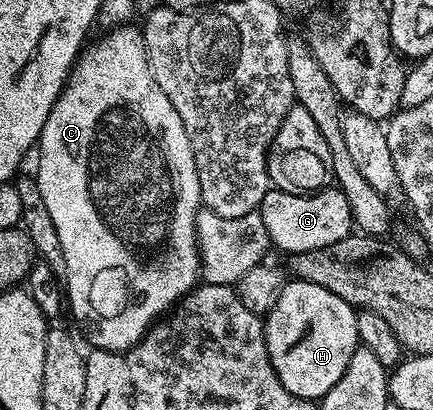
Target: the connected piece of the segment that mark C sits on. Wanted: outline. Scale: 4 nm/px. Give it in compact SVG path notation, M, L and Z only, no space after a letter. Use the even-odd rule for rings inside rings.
M121 26L113 28L111 31L105 31L100 37L101 40L93 39L81 51L80 55L76 57L76 63L72 66L72 72L68 75L68 83L64 85L64 89L60 92L60 97L54 102L54 106L50 110L50 114L46 118L46 126L40 131L40 138L38 141L38 153L40 152L40 165L34 171L34 179L38 190L42 194L42 200L48 210L50 210L50 218L54 218L54 226L58 230L58 242L62 246L62 254L66 258L66 274L63 279L66 281L66 304L72 312L81 320L82 323L88 327L88 336L93 341L91 342L95 347L105 348L111 352L124 352L128 348L133 348L137 342L143 338L144 333L161 319L179 301L180 297L191 292L193 288L197 287L198 281L202 276L202 269L200 267L200 245L196 242L196 213L200 211L202 205L200 202L200 183L198 182L198 170L194 162L194 154L190 146L190 138L186 134L186 126L182 126L182 118L178 118L178 110L174 110L174 106L170 102L170 98L162 90L162 86L158 86L158 82L152 73L152 67L148 61L148 51L144 45L144 34L139 27Z

